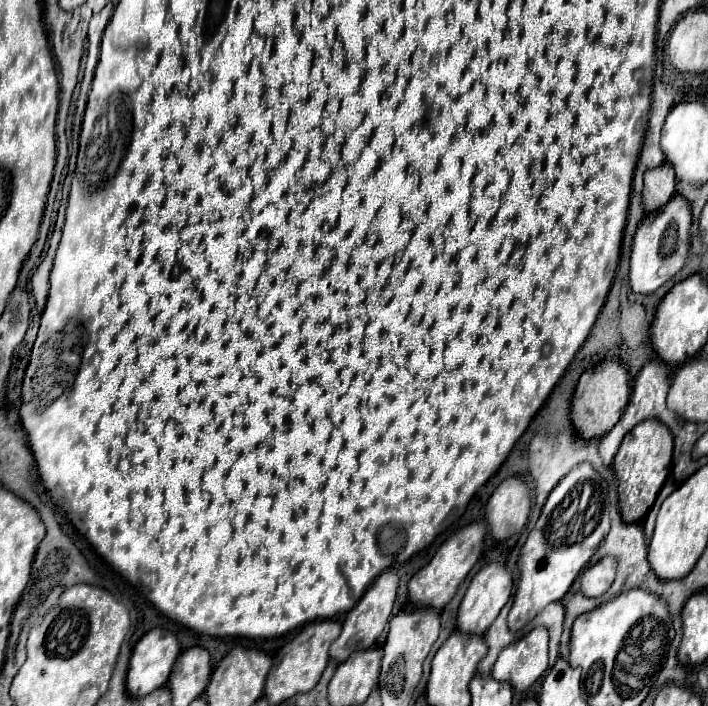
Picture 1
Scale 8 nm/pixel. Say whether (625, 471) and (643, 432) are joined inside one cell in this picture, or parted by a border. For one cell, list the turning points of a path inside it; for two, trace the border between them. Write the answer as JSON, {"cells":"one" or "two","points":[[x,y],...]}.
{"cells":"one","points":[[628,465]]}

